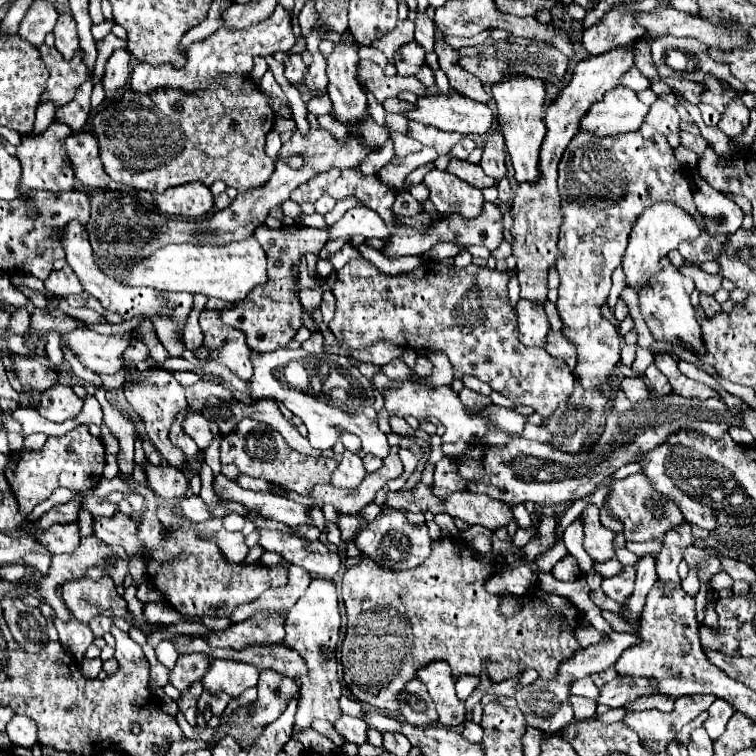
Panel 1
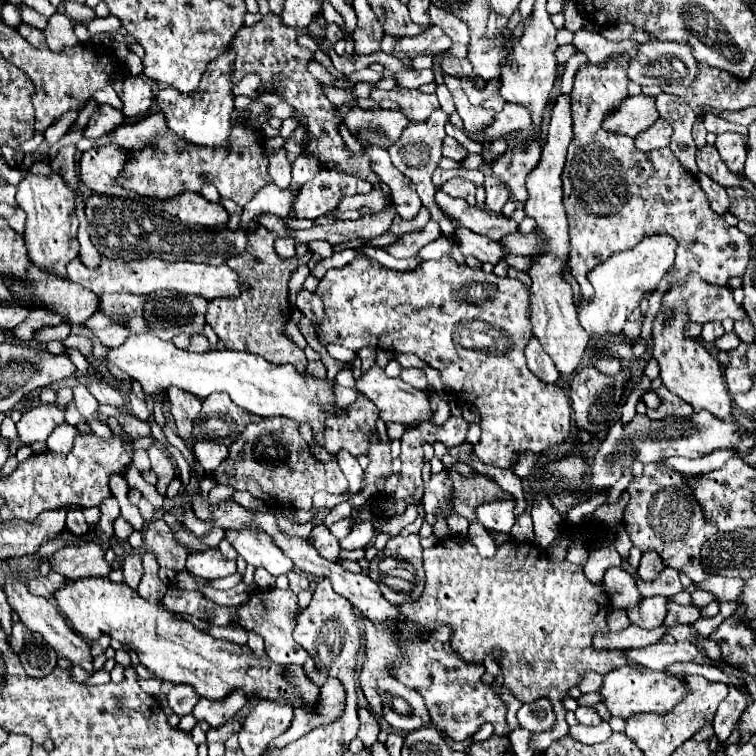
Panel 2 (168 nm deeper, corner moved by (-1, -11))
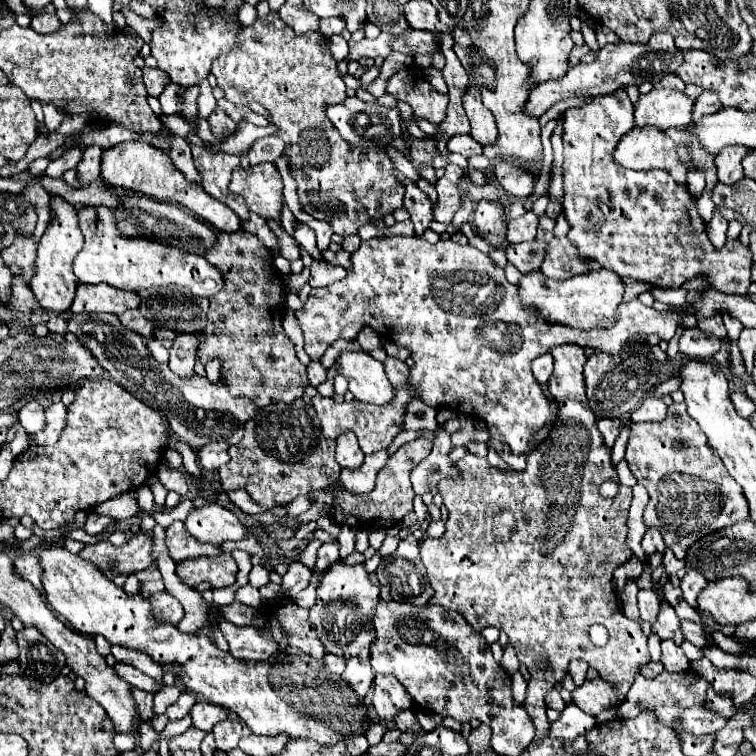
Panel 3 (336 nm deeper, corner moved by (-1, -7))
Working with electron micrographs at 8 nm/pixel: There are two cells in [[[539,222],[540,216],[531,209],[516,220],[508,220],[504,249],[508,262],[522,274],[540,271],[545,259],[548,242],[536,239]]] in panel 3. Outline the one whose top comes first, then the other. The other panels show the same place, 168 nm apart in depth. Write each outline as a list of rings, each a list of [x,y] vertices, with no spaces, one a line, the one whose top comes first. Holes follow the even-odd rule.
[[[531,209],[516,220],[508,220],[505,244],[536,240],[539,222],[540,216]]]
[[[536,239],[529,242],[510,243],[504,249],[508,262],[522,274],[528,274],[540,271],[547,246],[547,241]]]

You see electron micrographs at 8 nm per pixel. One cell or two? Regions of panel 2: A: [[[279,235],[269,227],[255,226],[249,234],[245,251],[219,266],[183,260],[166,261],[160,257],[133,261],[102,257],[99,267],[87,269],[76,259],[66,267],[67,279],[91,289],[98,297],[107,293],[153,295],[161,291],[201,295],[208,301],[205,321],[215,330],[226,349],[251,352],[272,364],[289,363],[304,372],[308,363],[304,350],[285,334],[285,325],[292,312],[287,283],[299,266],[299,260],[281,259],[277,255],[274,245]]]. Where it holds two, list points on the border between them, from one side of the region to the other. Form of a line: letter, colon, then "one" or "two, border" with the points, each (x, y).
A: two, border (225, 263), (242, 275), (240, 293), (232, 298), (213, 298), (208, 301)

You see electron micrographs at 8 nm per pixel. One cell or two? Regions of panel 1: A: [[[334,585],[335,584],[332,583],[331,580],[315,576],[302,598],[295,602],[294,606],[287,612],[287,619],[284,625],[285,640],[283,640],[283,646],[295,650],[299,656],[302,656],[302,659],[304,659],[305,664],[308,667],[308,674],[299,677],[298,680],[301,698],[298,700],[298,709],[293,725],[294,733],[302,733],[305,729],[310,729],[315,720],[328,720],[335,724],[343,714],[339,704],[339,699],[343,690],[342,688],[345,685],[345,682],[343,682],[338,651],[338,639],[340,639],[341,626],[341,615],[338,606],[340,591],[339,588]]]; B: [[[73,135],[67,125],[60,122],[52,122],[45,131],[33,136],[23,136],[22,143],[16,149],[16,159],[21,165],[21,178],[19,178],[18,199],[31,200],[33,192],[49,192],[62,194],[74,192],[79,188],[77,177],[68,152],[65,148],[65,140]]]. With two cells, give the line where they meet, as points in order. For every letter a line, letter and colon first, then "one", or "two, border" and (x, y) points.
A: one
B: one

